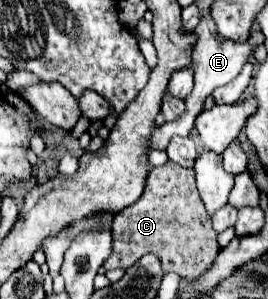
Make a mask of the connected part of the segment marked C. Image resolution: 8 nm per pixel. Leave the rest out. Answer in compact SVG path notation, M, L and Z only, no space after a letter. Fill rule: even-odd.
M172 161L154 167L148 173L142 197L114 217L112 245L114 251L104 263L106 269L128 269L142 255L154 253L160 257L164 273L178 273L188 283L196 283L200 275L212 267L222 247L218 245L218 233L196 191L194 169L184 169Z

